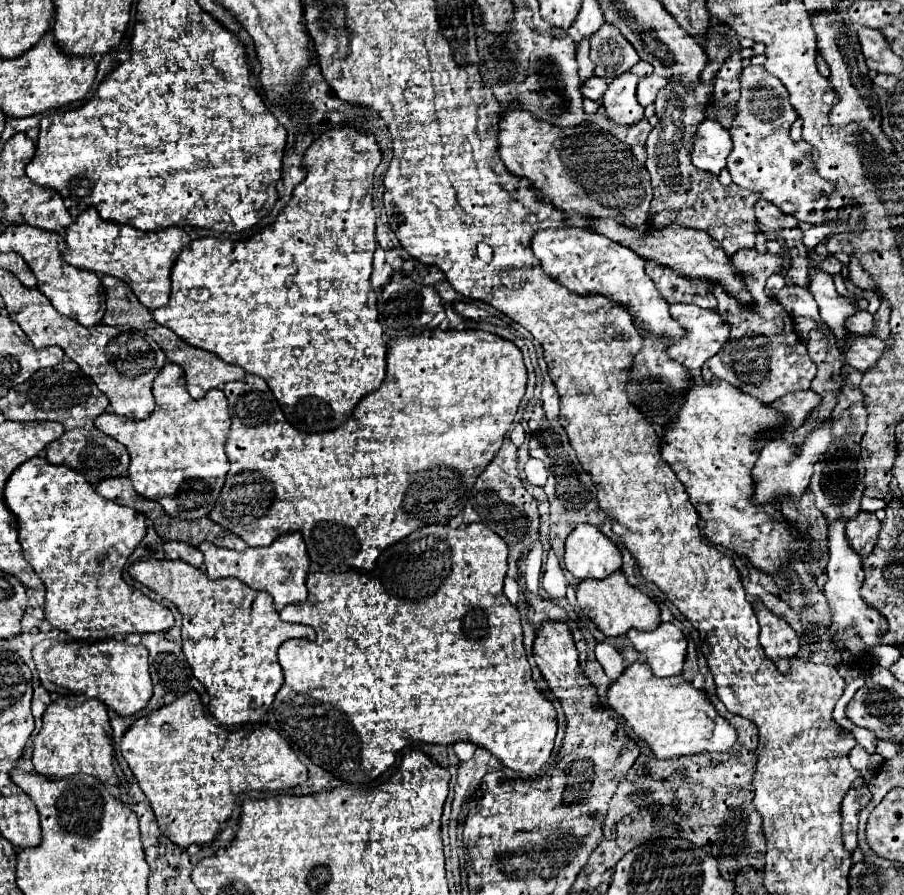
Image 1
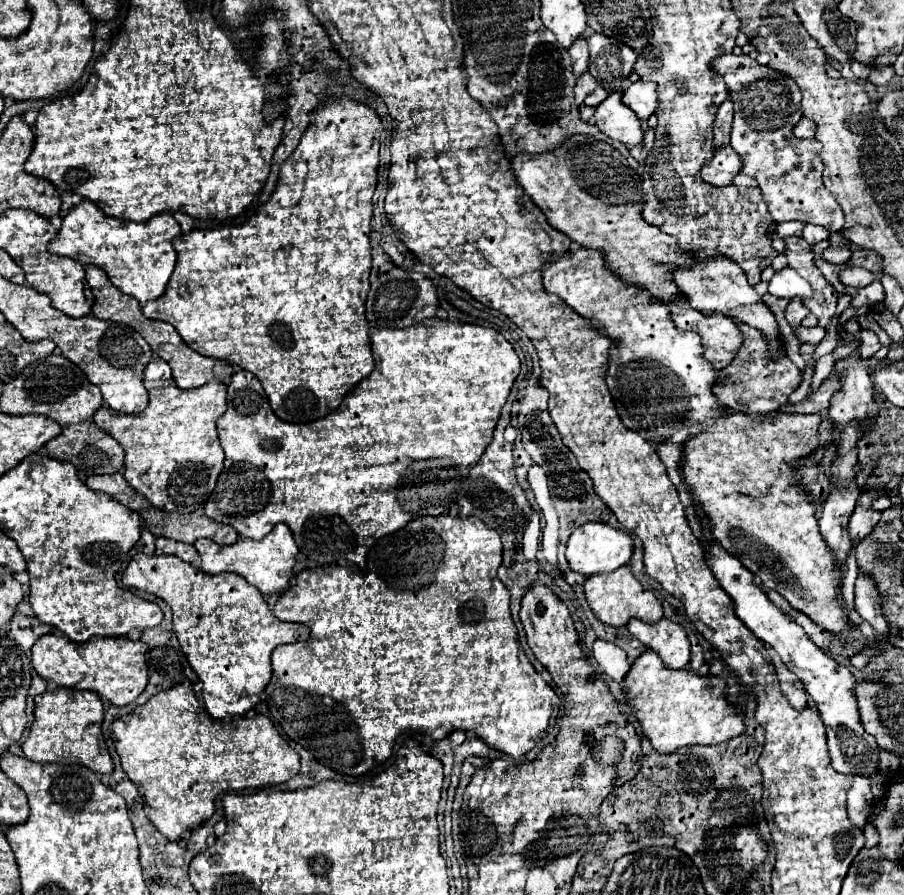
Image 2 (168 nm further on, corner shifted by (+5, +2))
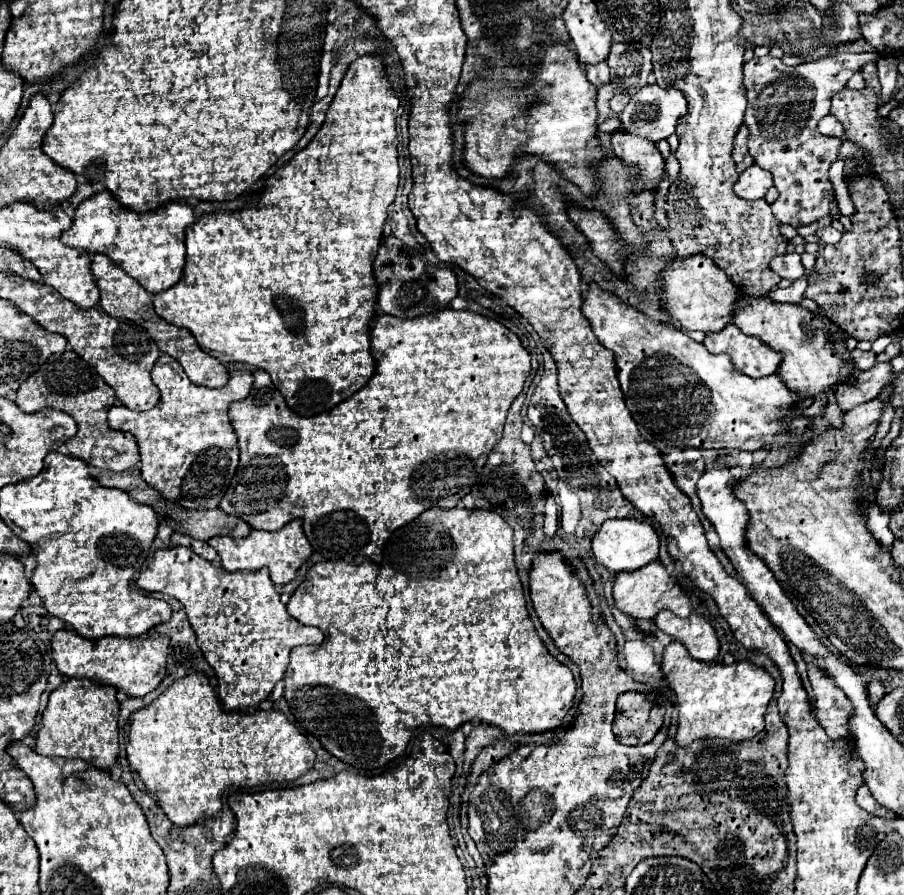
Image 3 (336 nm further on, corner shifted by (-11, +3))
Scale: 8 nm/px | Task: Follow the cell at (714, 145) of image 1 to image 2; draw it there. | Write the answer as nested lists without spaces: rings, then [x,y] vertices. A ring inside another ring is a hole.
[[[722,145],[722,147],[716,147],[712,159],[702,165],[700,175],[706,183],[722,187],[732,183],[732,177],[740,171],[740,165],[742,161],[738,153],[730,145]]]

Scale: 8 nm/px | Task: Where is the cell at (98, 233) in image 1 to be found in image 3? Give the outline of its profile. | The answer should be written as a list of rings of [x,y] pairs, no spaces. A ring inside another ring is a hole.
[[[98,192],[98,194],[86,198],[84,202],[80,202],[76,206],[72,226],[68,228],[68,232],[62,232],[60,240],[64,244],[70,244],[72,248],[82,248],[82,250],[86,250],[90,254],[96,254],[96,252],[102,254],[104,252],[114,264],[118,264],[128,276],[132,276],[150,294],[158,294],[162,290],[168,290],[182,276],[182,268],[184,268],[184,262],[186,262],[184,230],[186,230],[186,226],[192,226],[194,220],[196,218],[194,218],[192,208],[182,204],[182,202],[168,202],[164,206],[160,206],[158,210],[138,214],[138,212],[122,208],[120,202],[116,198],[112,198],[110,192]]]

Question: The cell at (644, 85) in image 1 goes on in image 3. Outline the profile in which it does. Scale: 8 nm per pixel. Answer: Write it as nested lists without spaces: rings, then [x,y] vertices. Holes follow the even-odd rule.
[[[658,84],[654,86],[646,86],[640,92],[636,92],[630,102],[626,104],[626,108],[618,114],[618,120],[624,128],[624,132],[628,134],[636,134],[646,138],[652,144],[658,144],[660,140],[666,140],[668,136],[674,134],[676,130],[676,122],[678,118],[682,118],[688,112],[688,102],[684,98],[684,94],[676,88],[660,88]]]

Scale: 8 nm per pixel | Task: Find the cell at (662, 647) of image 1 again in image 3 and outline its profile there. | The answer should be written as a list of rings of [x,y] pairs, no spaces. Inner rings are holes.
[[[662,610],[658,612],[654,622],[662,632],[670,634],[678,642],[684,642],[692,658],[712,662],[718,656],[720,650],[718,636],[704,616],[692,614],[690,618],[678,618],[670,610]]]

